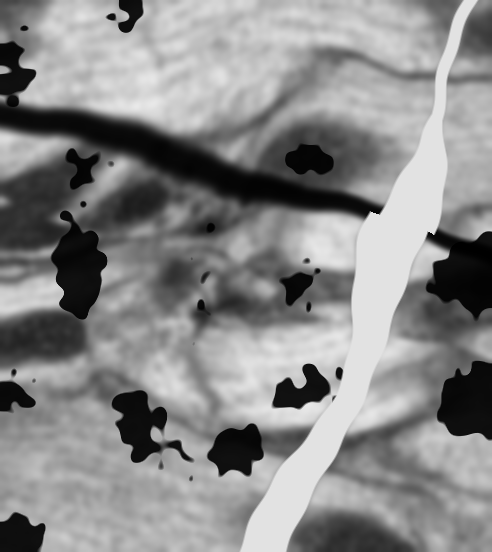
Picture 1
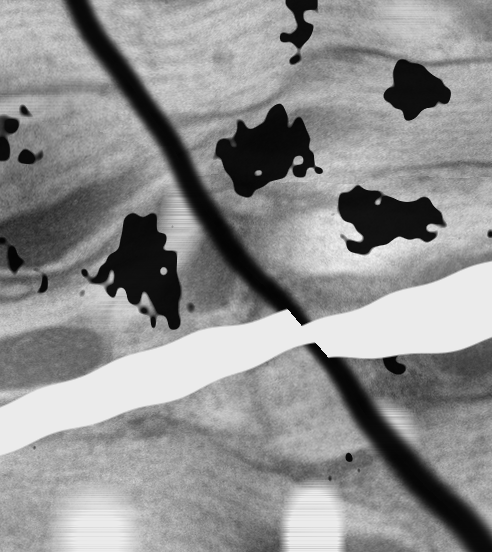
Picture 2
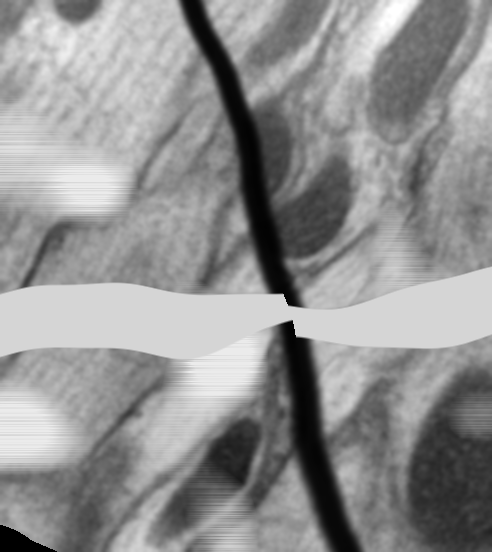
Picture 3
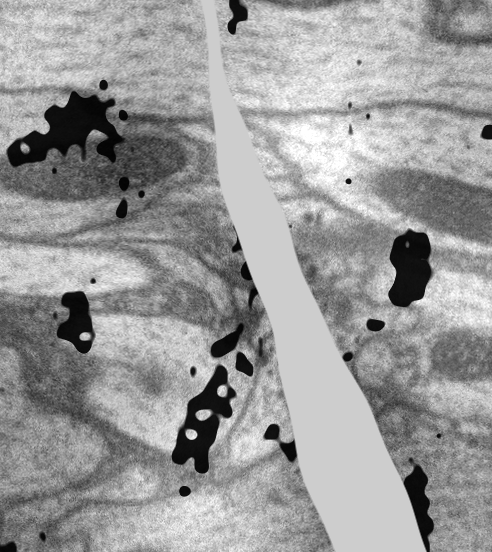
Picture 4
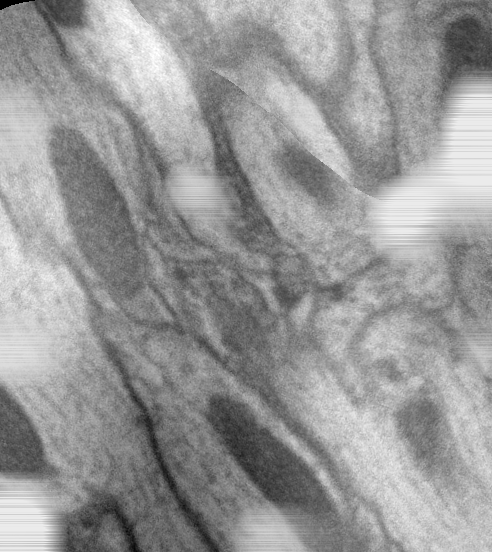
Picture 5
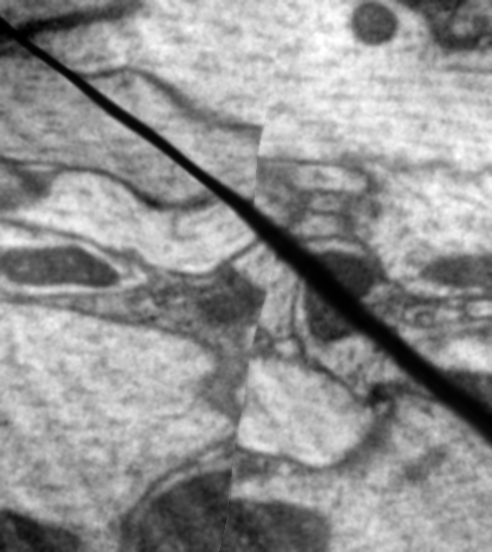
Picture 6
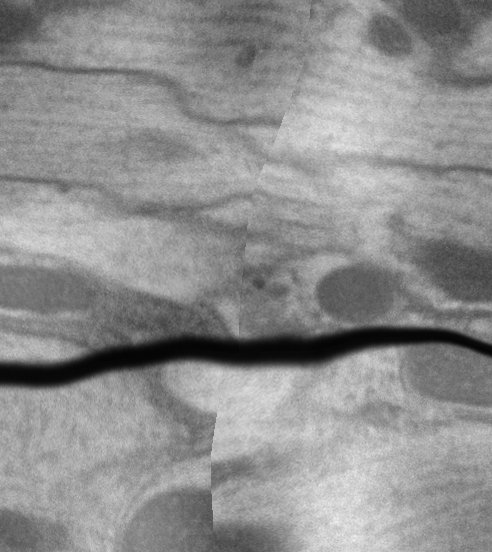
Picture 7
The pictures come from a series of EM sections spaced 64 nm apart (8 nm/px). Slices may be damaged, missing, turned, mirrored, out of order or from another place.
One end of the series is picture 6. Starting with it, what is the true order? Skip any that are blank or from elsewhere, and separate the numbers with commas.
6, 3, 7, 2, 1, 4, 5

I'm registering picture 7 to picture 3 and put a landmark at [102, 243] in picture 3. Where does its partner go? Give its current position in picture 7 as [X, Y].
[170, 116]

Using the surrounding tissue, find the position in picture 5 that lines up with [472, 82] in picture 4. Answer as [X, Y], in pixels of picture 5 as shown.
[169, 529]

